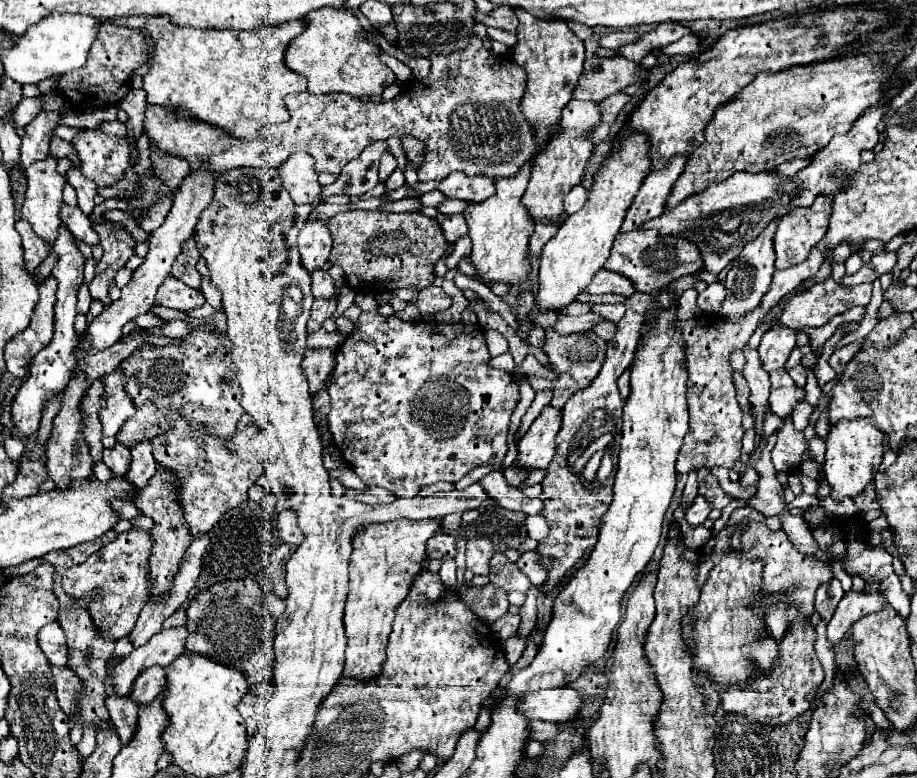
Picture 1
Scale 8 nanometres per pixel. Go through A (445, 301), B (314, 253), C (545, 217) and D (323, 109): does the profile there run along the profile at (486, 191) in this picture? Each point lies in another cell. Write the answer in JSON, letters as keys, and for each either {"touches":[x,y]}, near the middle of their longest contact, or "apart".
{"A":"apart","B":"apart","C":"apart","D":{"touches":[469,175]}}

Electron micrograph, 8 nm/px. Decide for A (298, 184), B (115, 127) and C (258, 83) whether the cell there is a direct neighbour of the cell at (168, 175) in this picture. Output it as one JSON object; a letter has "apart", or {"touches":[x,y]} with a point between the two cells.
{"A":"apart","B":"apart","C":"apart"}

